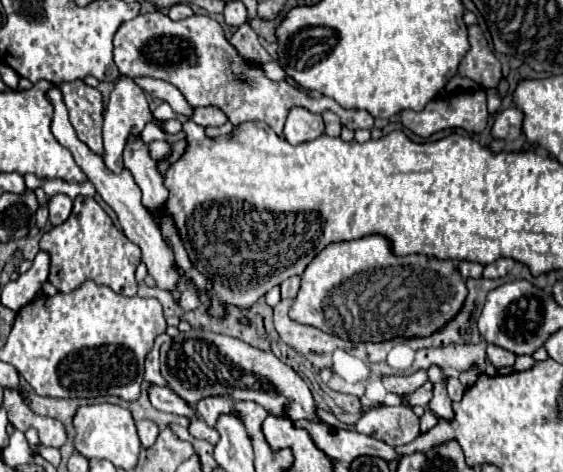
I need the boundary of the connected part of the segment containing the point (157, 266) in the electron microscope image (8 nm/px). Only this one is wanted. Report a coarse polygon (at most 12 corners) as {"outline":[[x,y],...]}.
{"outline":[[62,94],[52,134],[118,214],[126,238],[142,250],[160,290],[180,300],[174,254],[166,248],[138,184],[104,160],[74,136]]}

